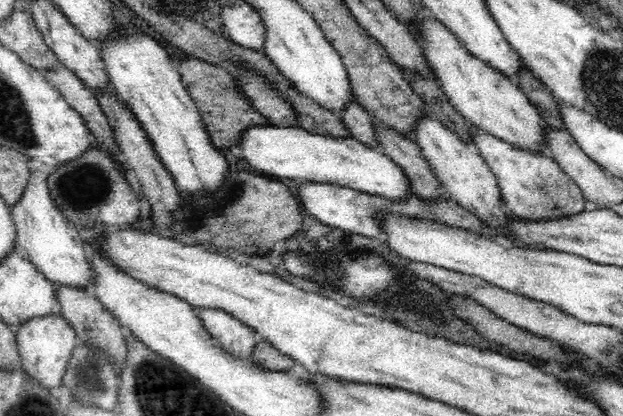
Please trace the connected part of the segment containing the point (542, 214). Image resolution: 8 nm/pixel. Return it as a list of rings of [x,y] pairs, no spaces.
[[[471,125],[472,141],[479,148],[500,185],[504,203],[512,215],[530,223],[548,223],[549,220],[569,219],[586,210],[586,199],[581,188],[563,171],[563,168],[546,155],[529,155],[505,141],[490,136],[481,128]]]

